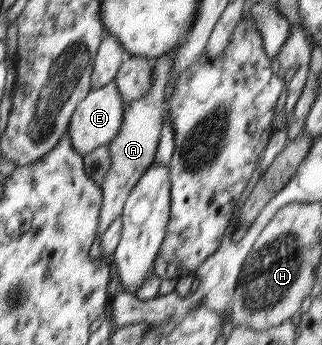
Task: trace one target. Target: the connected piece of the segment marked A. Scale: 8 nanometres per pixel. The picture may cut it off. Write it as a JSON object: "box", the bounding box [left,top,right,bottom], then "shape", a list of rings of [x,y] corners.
{"box":[98,48,177,236],"shape":[[[177,48],[160,57],[155,57],[151,73],[152,87],[142,97],[131,101],[125,106],[119,132],[109,143],[111,166],[108,169],[107,176],[104,177],[100,185],[102,190],[102,205],[98,218],[98,236],[104,234],[116,218],[121,217],[127,197],[154,161],[163,124],[163,105],[165,102],[166,86],[170,82]]]}

